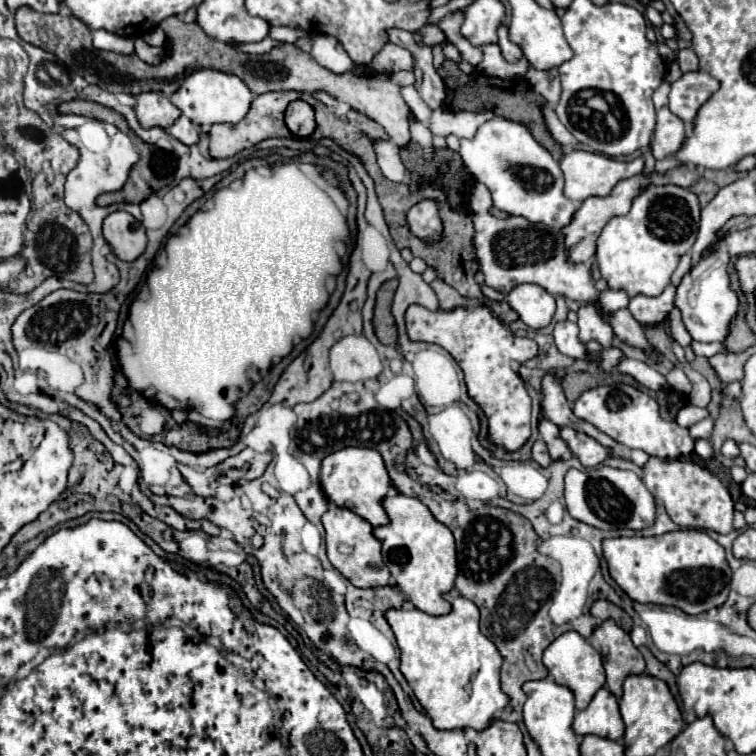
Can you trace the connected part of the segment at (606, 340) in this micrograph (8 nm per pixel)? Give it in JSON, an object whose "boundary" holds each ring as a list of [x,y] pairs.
{"boundary":[[[583,304],[579,310],[577,310],[577,326],[579,326],[579,340],[585,344],[589,340],[597,340],[601,342],[603,346],[611,344],[613,340],[613,330],[611,330],[611,324],[607,324],[599,314],[597,310],[591,306],[591,304]]]}

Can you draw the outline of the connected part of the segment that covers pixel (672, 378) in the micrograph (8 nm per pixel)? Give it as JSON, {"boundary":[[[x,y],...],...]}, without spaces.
{"boundary":[[[673,368],[673,370],[667,374],[667,382],[669,382],[675,390],[685,390],[685,392],[691,390],[691,384],[689,384],[689,380],[687,380],[687,376],[685,376],[685,372],[683,372],[681,368]]]}

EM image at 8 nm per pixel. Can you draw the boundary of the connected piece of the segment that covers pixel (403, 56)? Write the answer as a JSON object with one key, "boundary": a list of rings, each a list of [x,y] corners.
{"boundary":[[[385,44],[371,60],[367,66],[373,72],[379,74],[391,74],[397,70],[413,70],[413,56],[409,50],[395,46],[395,44]]]}

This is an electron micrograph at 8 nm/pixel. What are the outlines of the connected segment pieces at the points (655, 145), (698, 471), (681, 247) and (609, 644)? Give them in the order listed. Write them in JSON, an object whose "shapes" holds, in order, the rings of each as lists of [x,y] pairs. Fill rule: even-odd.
{"shapes":[[[[667,106],[659,108],[657,126],[655,126],[655,134],[651,140],[651,152],[653,152],[655,160],[675,154],[681,148],[683,140],[685,140],[683,122]]],[[[655,456],[643,466],[643,482],[647,490],[661,498],[669,518],[679,524],[681,528],[701,528],[701,530],[715,530],[719,534],[729,534],[733,530],[733,500],[725,484],[711,474],[707,468],[701,468],[693,462],[679,462],[679,460],[659,460]]],[[[649,184],[633,198],[631,210],[625,216],[615,216],[603,226],[603,232],[599,234],[599,240],[597,240],[597,254],[595,254],[599,272],[609,288],[613,288],[613,290],[625,288],[629,298],[633,298],[637,294],[655,298],[665,290],[665,286],[669,286],[671,274],[675,272],[679,258],[685,252],[689,252],[695,242],[697,230],[699,230],[697,194],[693,194],[689,188],[681,188],[675,184],[663,184],[663,186]]],[[[603,622],[593,636],[593,644],[599,646],[599,652],[603,656],[609,656],[605,662],[607,672],[607,688],[613,696],[621,698],[623,694],[623,680],[627,674],[643,674],[645,672],[645,660],[639,654],[639,650],[633,646],[627,632],[623,632],[613,622]]]]}

